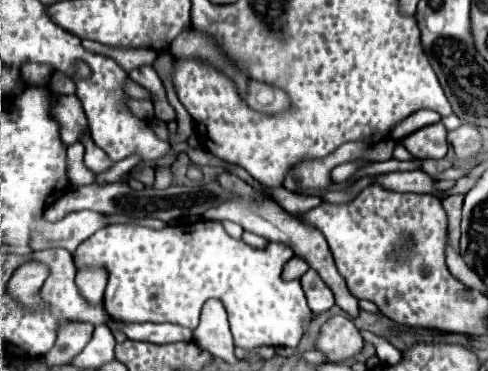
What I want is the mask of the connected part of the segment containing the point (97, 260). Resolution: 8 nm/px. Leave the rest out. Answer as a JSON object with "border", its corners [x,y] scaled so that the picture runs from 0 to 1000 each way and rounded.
{"border":[[[426,593],[340,609],[332,620],[279,604],[230,604],[172,647],[148,685],[156,722],[213,722],[221,733],[213,830],[225,857],[238,857],[242,868],[357,868],[400,889],[418,814],[447,803],[467,841],[480,927],[500,943],[520,943],[529,933],[607,938],[623,900],[623,863],[643,852],[627,819],[615,760],[582,760],[574,744],[582,712],[598,690],[598,668],[578,652],[553,652],[537,674],[516,668],[496,647],[471,642],[451,598]]]}

